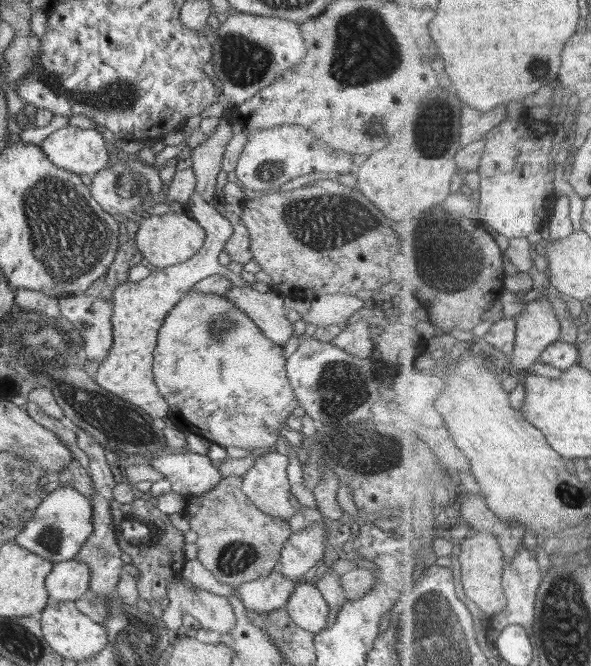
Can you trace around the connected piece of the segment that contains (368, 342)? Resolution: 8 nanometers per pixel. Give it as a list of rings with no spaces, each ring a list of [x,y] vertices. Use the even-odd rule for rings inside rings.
[[[366,320],[348,324],[347,329],[344,329],[329,342],[358,358],[373,358],[375,354],[372,332],[369,330]]]

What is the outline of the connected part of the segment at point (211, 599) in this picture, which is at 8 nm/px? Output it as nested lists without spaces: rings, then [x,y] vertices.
[[[182,576],[167,586],[168,606],[163,610],[163,621],[168,628],[180,628],[182,616],[191,614],[204,628],[218,630],[222,634],[231,632],[235,626],[234,608],[228,597],[210,593],[202,588],[191,589],[182,583]]]

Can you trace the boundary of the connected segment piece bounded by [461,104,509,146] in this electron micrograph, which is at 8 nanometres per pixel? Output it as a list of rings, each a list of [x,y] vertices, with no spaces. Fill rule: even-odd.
[[[470,104],[464,108],[464,132],[462,132],[462,146],[471,145],[473,142],[487,138],[487,134],[498,125],[506,121],[508,108],[500,105],[491,111],[472,108]]]

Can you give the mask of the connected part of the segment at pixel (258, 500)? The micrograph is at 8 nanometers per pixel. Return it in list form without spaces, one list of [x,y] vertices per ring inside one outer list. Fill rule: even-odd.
[[[282,450],[269,451],[258,458],[249,469],[243,490],[247,497],[262,511],[278,520],[289,521],[302,505],[290,492],[286,476],[289,458]]]

